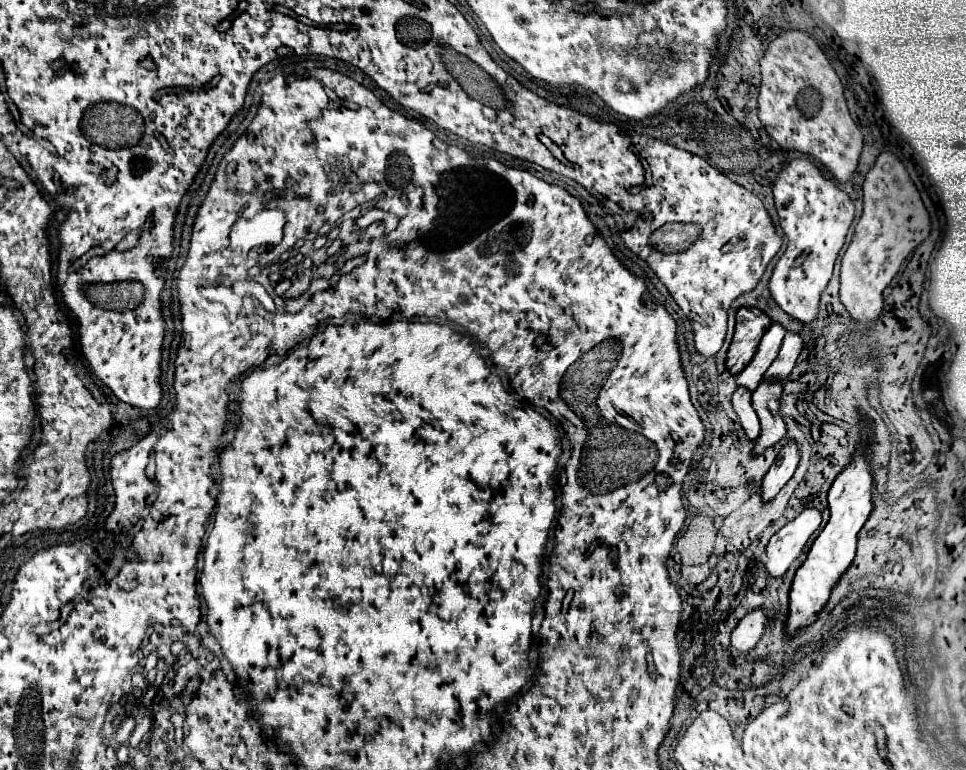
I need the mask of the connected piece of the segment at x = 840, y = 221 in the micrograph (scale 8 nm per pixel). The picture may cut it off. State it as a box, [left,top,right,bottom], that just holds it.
[770,158,854,322]

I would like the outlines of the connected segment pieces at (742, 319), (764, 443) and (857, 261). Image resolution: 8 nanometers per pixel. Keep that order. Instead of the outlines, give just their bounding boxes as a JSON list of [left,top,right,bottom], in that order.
[[726,308,770,374],[752,382,786,454],[840,150,930,328]]

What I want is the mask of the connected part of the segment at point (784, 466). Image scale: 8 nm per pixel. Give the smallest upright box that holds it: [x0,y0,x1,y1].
[762,440,800,502]

